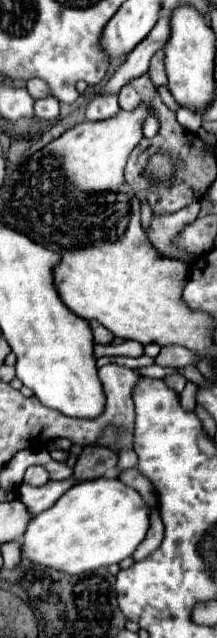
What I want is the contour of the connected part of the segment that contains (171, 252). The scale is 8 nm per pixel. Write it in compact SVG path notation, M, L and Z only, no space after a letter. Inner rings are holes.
M194 202L182 210L178 210L178 214L168 214L166 218L152 218L150 224L150 242L156 250L160 250L162 254L168 256L176 256L176 258L186 258L186 254L176 252L176 248L172 246L172 238L190 222L194 222L198 218L200 206Z

